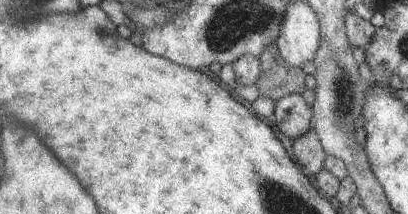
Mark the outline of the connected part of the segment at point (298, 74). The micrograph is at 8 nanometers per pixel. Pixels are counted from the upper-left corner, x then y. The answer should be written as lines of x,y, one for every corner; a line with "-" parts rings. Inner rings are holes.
274,42
263,47
257,55
260,73
253,84
258,95
271,99
274,103
288,94
302,93
305,73
299,67
290,67
281,57

